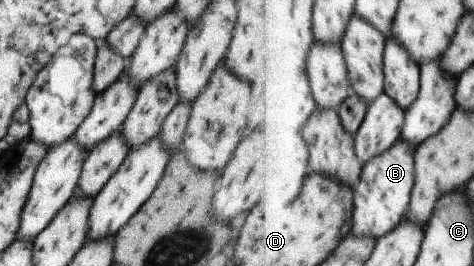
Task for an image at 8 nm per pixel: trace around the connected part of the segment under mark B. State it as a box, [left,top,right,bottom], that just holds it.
[351,139,419,240]

